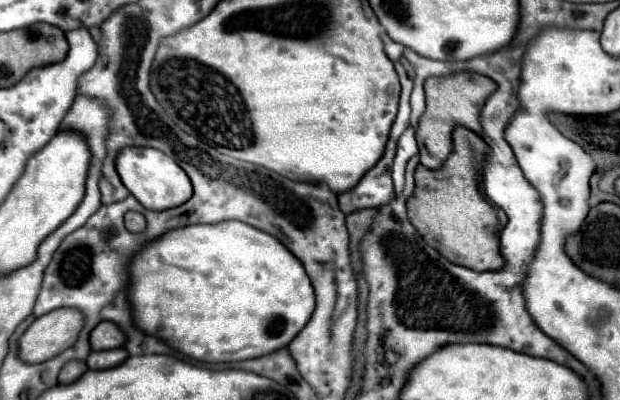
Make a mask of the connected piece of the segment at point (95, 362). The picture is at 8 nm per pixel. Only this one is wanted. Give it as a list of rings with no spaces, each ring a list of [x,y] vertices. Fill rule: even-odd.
[[[110,349],[110,351],[92,351],[86,357],[88,369],[110,369],[116,367],[118,363],[124,363],[128,357],[126,349]]]

